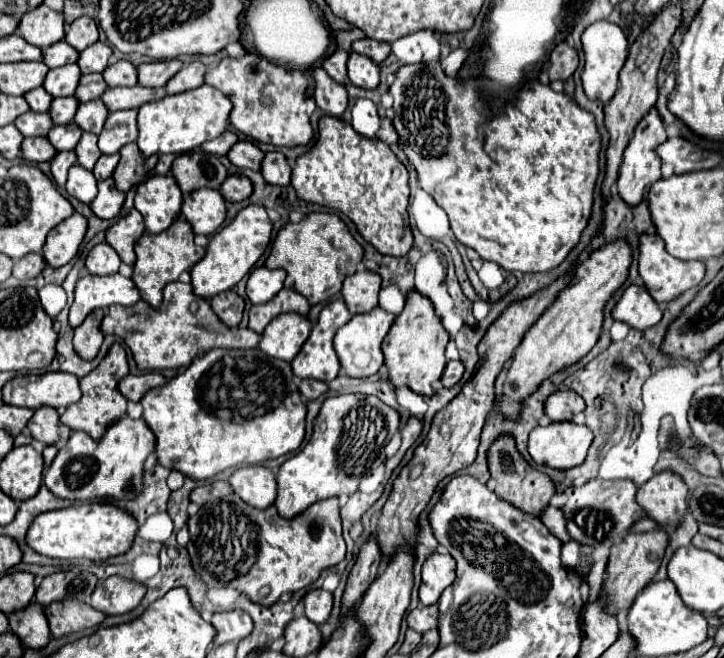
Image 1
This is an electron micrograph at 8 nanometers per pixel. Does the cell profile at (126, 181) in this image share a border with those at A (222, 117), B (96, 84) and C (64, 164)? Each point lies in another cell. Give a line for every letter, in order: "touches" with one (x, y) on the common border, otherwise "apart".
A: touches (139, 150)
B: apart
C: apart

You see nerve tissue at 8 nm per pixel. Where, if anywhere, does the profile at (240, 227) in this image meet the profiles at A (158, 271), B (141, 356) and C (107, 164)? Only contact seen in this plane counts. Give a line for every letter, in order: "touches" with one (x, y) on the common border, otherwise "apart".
A: touches (198, 260)
B: touches (196, 294)
C: apart

